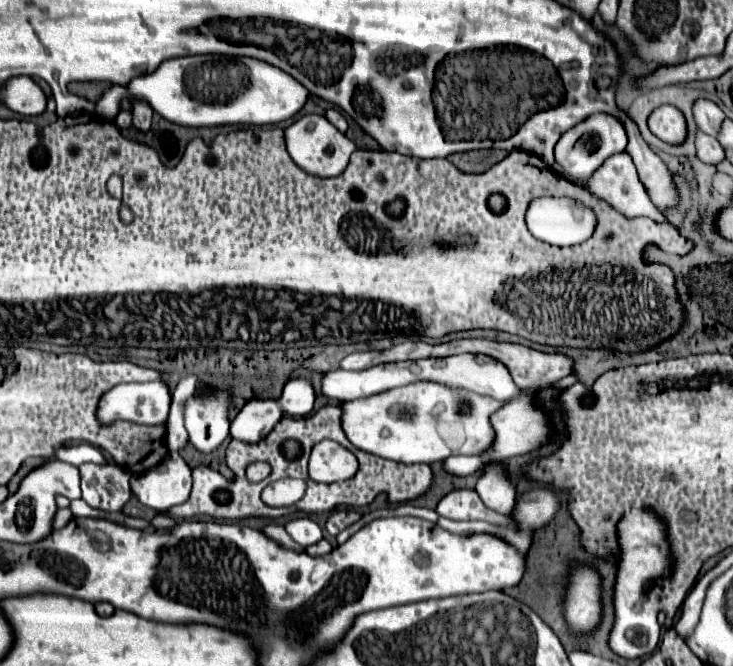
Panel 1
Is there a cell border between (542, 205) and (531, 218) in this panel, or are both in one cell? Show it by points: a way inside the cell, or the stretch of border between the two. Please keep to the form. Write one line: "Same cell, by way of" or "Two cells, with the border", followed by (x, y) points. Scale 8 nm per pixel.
Same cell, by way of (537, 212)

